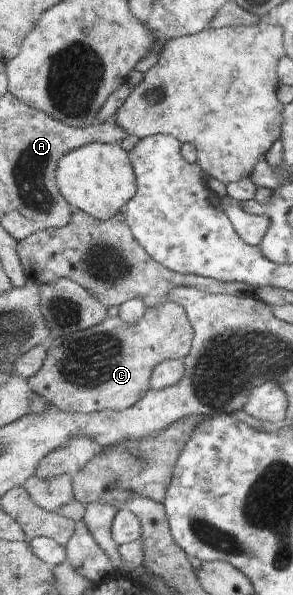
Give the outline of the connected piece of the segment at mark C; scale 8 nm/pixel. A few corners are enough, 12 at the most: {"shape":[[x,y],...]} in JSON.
{"shape":[[185,307],[49,340],[26,381],[65,412],[129,409],[185,360]]}

